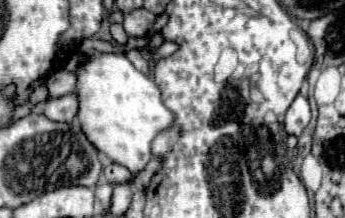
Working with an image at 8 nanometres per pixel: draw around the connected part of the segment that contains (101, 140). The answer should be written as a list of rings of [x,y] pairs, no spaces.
[[[71,53],[65,61],[65,67],[61,65],[61,69],[77,75],[77,119],[85,137],[111,161],[137,175],[151,159],[151,141],[155,135],[173,123],[173,115],[161,103],[161,93],[155,81],[137,71],[125,55],[115,53],[93,55],[85,61],[81,61],[77,53]]]

